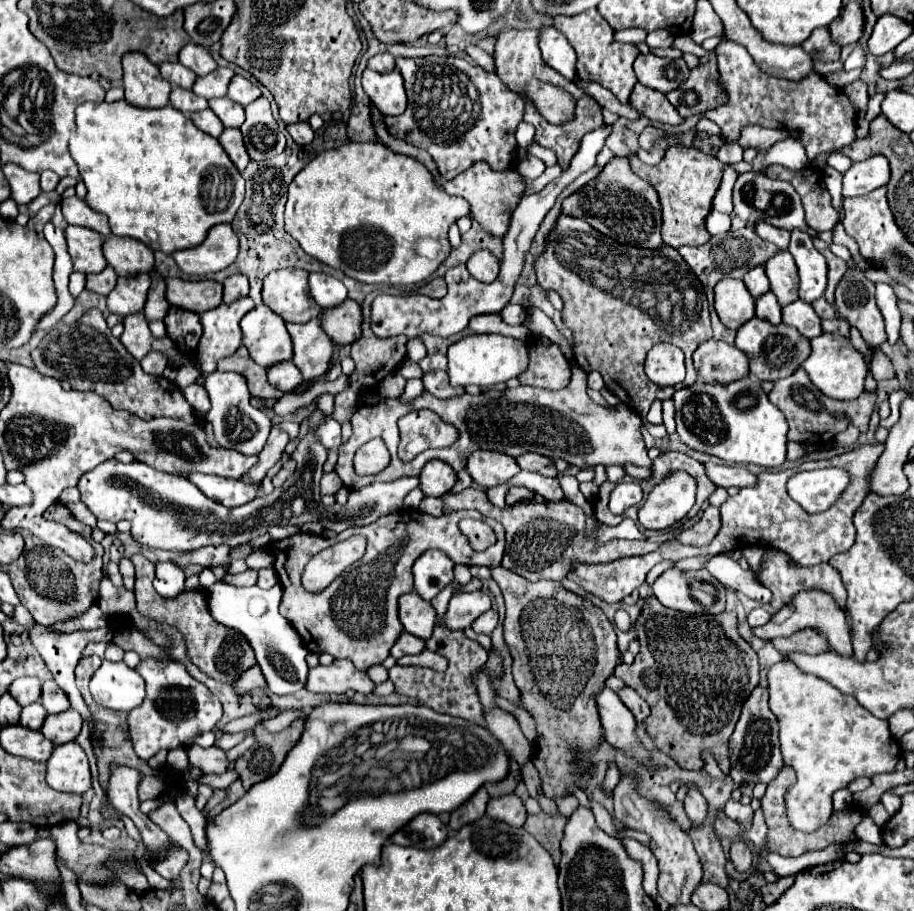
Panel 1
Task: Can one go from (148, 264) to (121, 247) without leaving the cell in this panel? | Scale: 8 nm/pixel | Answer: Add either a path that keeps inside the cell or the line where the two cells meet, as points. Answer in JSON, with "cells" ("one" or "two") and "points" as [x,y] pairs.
{"cells":"one","points":[[134,262]]}

